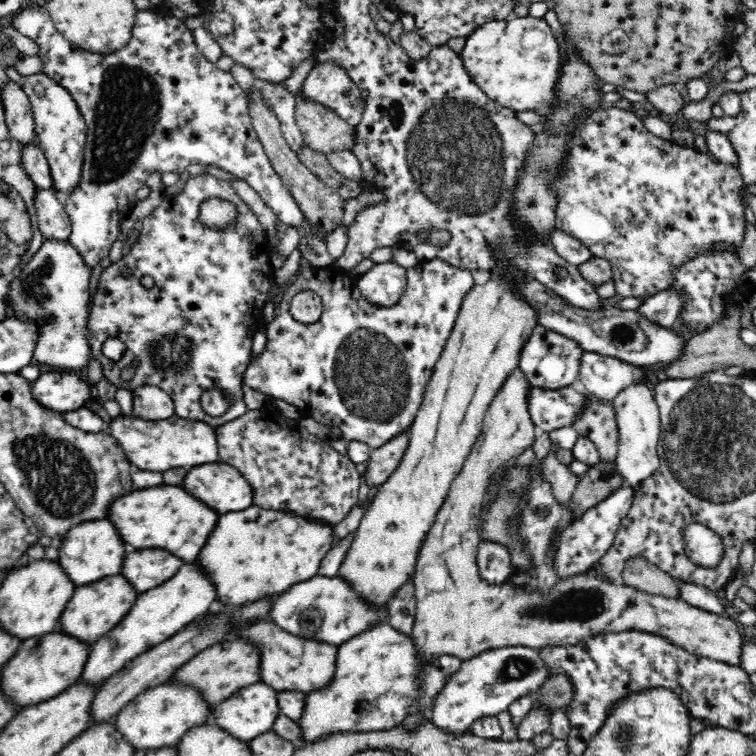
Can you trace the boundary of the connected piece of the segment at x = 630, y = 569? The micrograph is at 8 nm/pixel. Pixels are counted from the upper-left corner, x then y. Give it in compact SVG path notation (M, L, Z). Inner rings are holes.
M644 556L630 557L624 563L620 581L650 595L680 598L678 579L650 563Z

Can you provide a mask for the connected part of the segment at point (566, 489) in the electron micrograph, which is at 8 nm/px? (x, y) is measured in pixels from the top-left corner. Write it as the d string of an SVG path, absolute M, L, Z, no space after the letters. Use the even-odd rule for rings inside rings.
M550 451L539 462L543 477L550 483L552 497L564 508L569 507L569 500L576 488L580 475L575 475L567 465L557 460L556 455Z

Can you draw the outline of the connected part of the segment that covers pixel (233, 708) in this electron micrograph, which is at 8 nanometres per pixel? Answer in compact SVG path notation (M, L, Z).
M262 681L240 688L234 696L230 696L222 704L218 704L218 708L214 708L216 724L240 740L252 740L258 735L271 731L274 721L280 715L276 692Z

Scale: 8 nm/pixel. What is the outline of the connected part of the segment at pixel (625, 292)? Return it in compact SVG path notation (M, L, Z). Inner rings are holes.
M609 105L602 111L594 112L586 117L577 130L571 135L569 141L569 152L566 162L562 166L563 176L553 184L551 190L558 193L558 206L556 206L556 226L558 230L566 232L575 239L582 241L594 257L605 259L610 263L613 270L613 281L615 292L621 298L636 297L648 298L654 293L662 292L671 285L672 271L684 264L686 260L692 260L696 254L714 252L714 250L726 250L726 248L742 248L749 242L745 234L746 219L744 218L744 205L741 197L741 187L744 186L740 171L736 166L720 163L713 160L711 156L692 148L684 148L676 145L673 141L664 141L658 136L651 134L635 116L633 107L624 105Z

